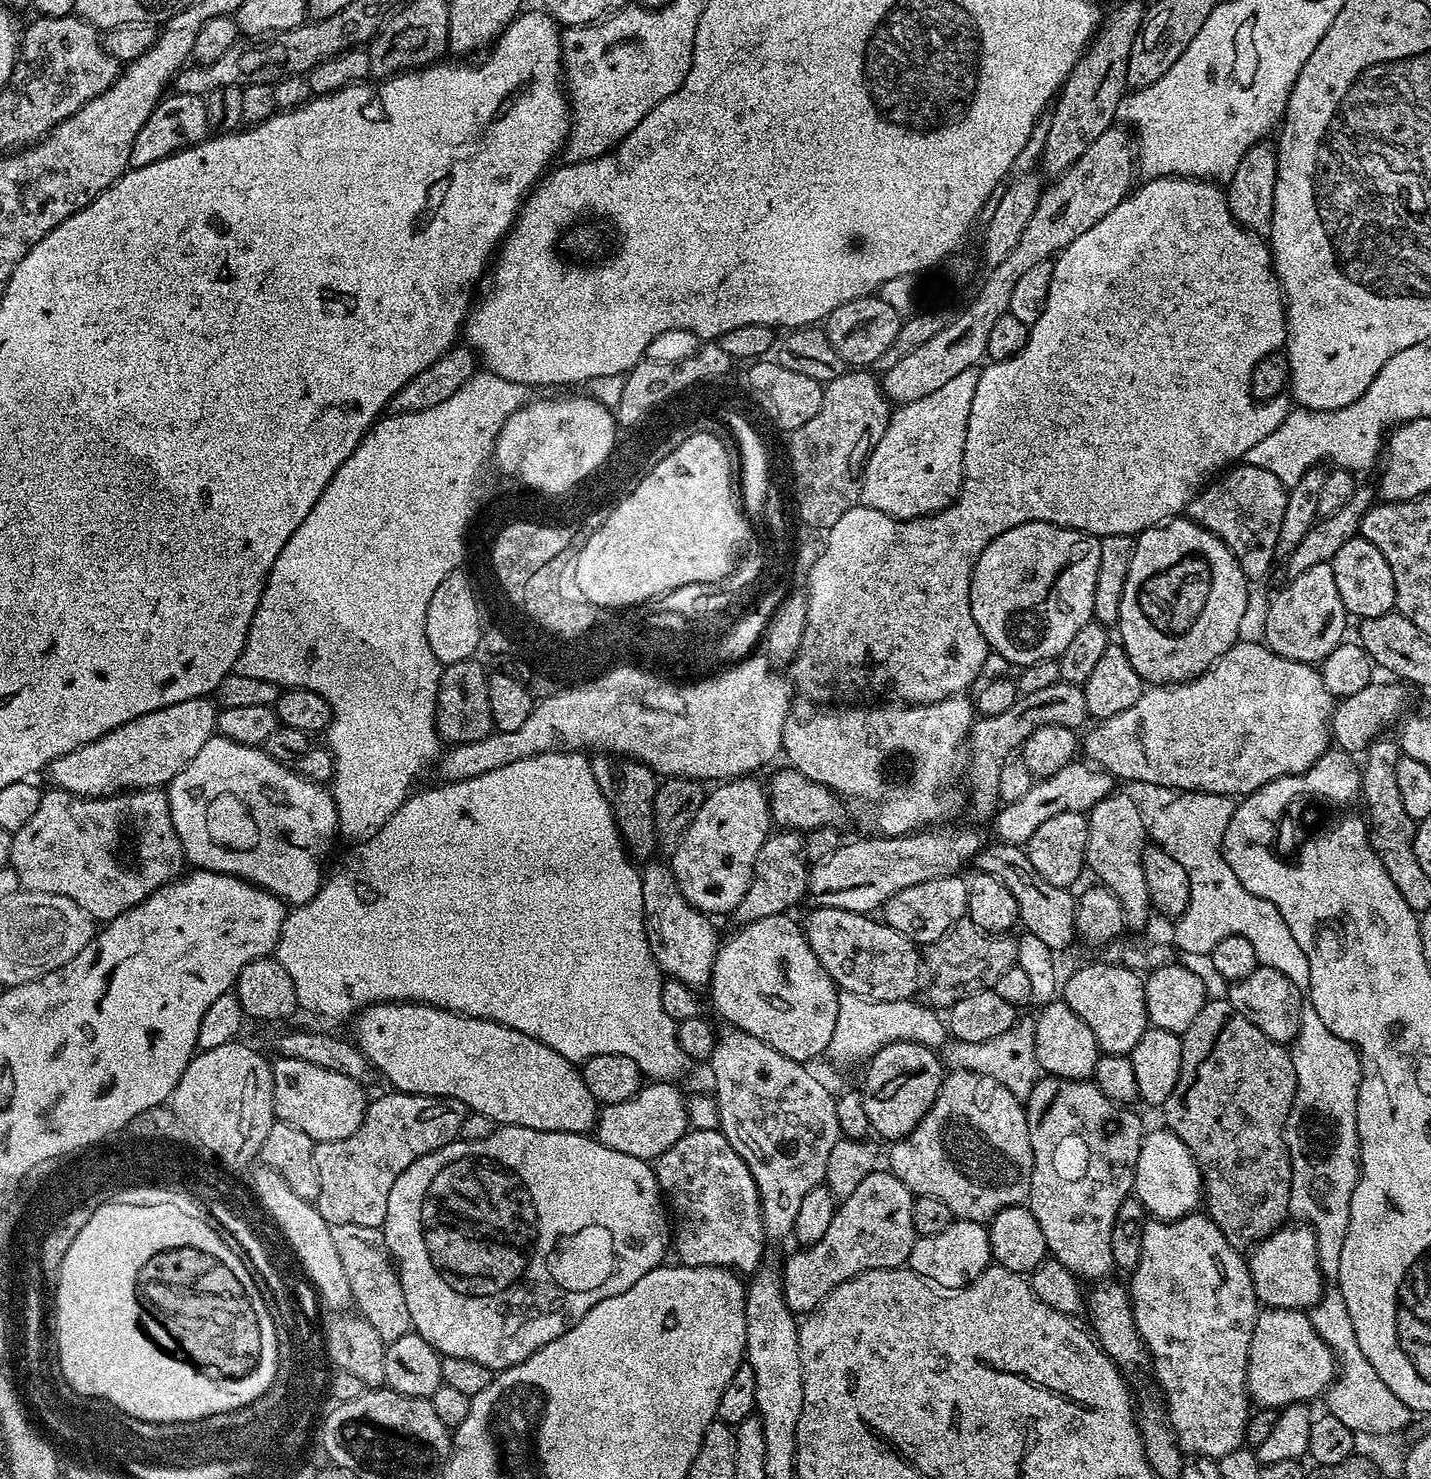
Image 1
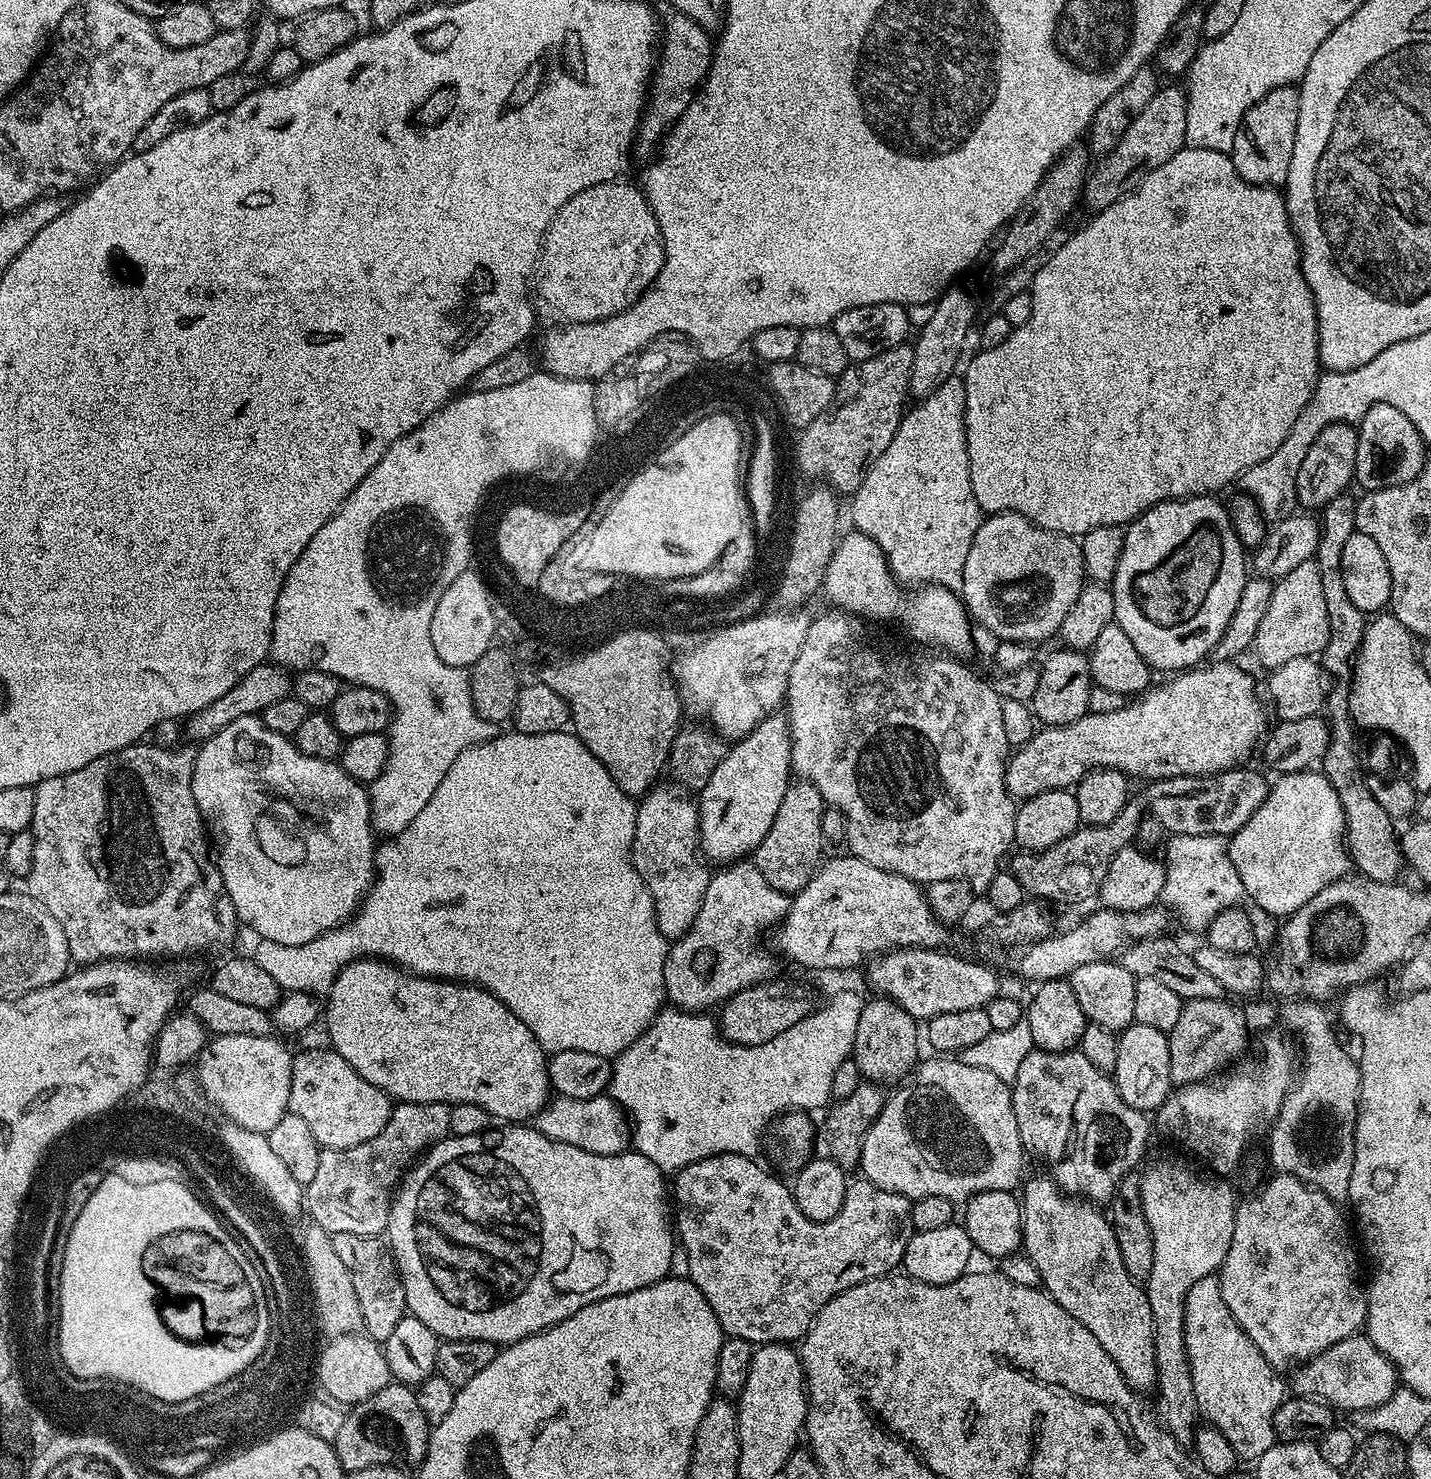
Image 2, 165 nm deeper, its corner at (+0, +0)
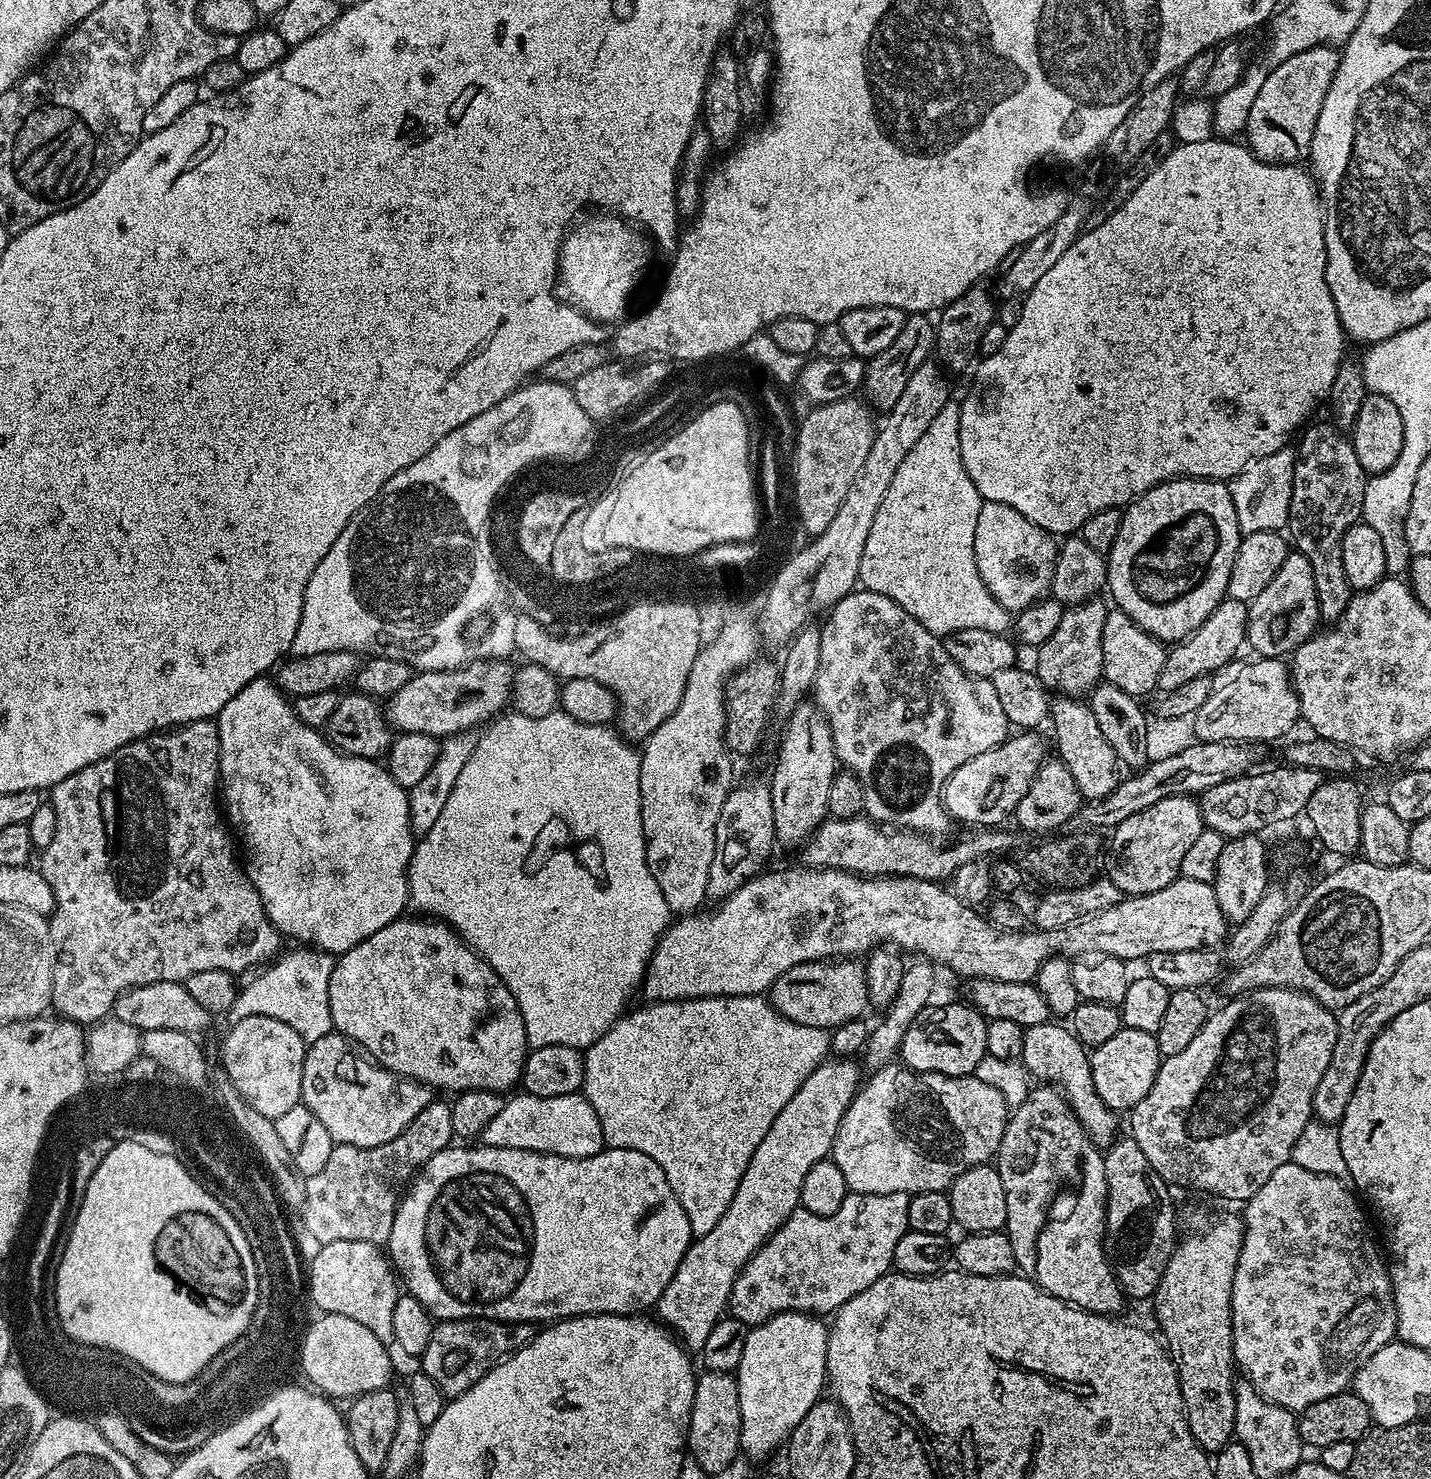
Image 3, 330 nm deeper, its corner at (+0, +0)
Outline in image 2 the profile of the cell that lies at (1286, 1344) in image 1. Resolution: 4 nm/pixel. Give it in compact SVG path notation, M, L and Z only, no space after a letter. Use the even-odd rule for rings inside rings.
M1357 1334L1330 1345L1317 1356L1312 1356L1299 1365L1295 1372L1295 1395L1321 1400L1323 1404L1328 1404L1333 1410L1339 1410L1341 1413L1344 1411L1359 1414L1365 1412L1367 1408L1382 1406L1396 1393L1398 1387L1396 1367L1364 1334Z

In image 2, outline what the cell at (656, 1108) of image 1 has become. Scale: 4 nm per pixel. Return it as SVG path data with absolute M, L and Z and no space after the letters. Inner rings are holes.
M611 1095L595 1096L589 1100L556 1096L549 1099L544 1109L534 1117L534 1126L546 1138L554 1138L554 1142L566 1142L570 1146L578 1146L582 1150L590 1150L590 1154L613 1156L619 1152L627 1152L630 1148L630 1121L623 1108L612 1099Z

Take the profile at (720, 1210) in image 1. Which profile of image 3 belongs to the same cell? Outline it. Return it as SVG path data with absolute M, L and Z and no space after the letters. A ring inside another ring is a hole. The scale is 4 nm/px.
M849 1192L848 1196L829 1216L810 1214L810 1210L795 1208L782 1222L782 1226L746 1262L730 1290L728 1308L731 1319L741 1320L743 1324L755 1326L766 1322L780 1312L807 1312L809 1314L835 1313L854 1294L862 1294L878 1278L889 1275L894 1258L894 1246L898 1238L910 1231L908 1226L909 1193L858 1194Z

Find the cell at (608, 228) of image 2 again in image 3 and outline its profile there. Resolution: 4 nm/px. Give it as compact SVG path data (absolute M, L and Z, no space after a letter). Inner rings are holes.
M608 212L596 215L600 216L581 219L565 233L553 292L560 303L586 314L597 324L614 326L629 315L630 300L650 266L653 245L623 217Z

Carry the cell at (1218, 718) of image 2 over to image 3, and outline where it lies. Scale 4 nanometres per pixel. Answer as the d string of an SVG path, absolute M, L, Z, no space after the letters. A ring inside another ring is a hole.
M1024 730L1009 735L1007 740L994 746L994 750L986 750L986 754L970 758L970 762L962 762L962 766L958 766L958 770L954 770L944 784L942 803L949 817L953 821L972 824L968 826L1003 825L1003 820L1015 813L1018 802L1022 802L1026 790L1030 790L1038 770L1044 764L1046 753L1040 734L1036 730Z

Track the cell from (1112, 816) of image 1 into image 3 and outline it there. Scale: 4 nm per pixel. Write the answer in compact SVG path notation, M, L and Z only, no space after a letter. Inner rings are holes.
M1057 695L1050 704L1051 724L1056 735L1056 748L1060 751L1057 752L1058 759L1064 763L1066 770L1070 770L1070 774L1074 774L1081 797L1085 801L1106 798L1106 794L1110 794L1110 790L1120 783L1122 776L1116 773L1116 752L1110 742L1106 742L1106 734L1102 734L1091 708L1083 699Z

